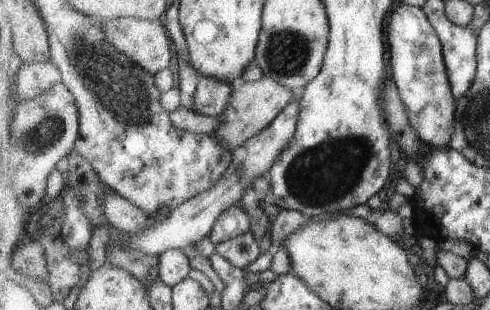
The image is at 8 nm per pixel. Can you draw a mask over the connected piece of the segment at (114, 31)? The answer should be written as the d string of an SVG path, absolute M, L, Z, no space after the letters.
M119 17L103 24L108 41L114 44L117 50L125 53L138 65L156 75L166 68L175 66L172 61L172 44L169 31L166 30L164 19L138 19L135 17Z

